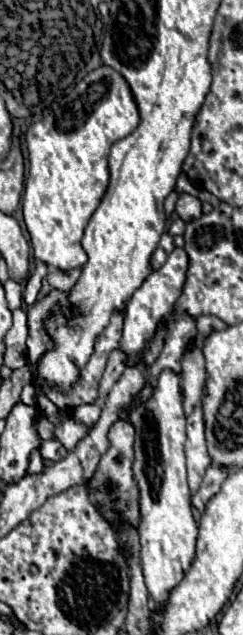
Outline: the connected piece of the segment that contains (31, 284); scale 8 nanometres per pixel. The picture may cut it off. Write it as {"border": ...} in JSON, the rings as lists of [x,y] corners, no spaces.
{"border":[[[37,262],[36,268],[41,268],[35,270],[25,283],[25,290],[23,292],[23,298],[27,305],[31,306],[36,302],[37,295],[41,289],[42,279],[45,278],[45,270],[48,273],[48,266],[43,262]]]}

